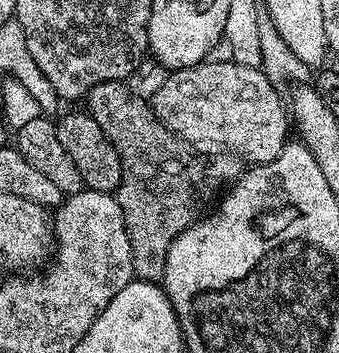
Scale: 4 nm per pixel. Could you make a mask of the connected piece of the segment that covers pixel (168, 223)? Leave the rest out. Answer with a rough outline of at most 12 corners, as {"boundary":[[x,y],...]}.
{"boundary":[[113,80],[88,111],[120,154],[135,277],[190,227],[188,145]]}

